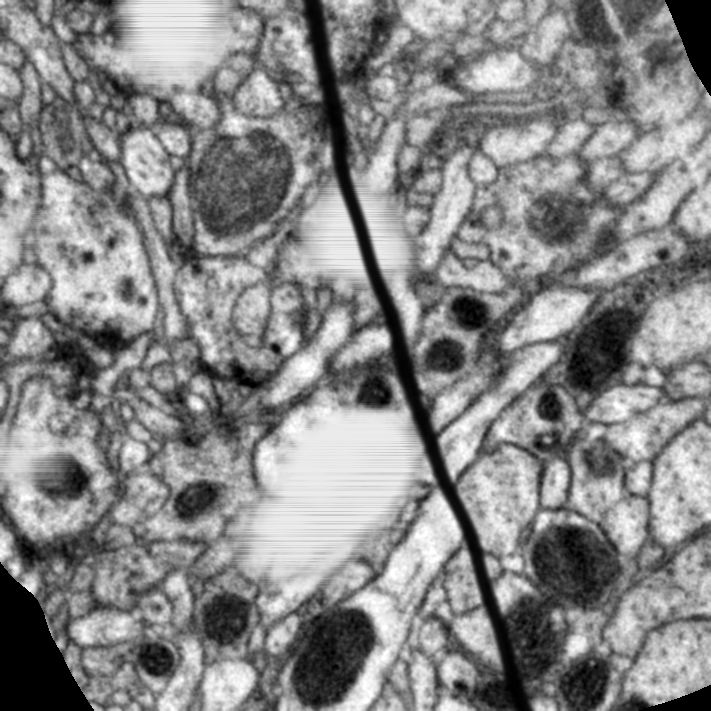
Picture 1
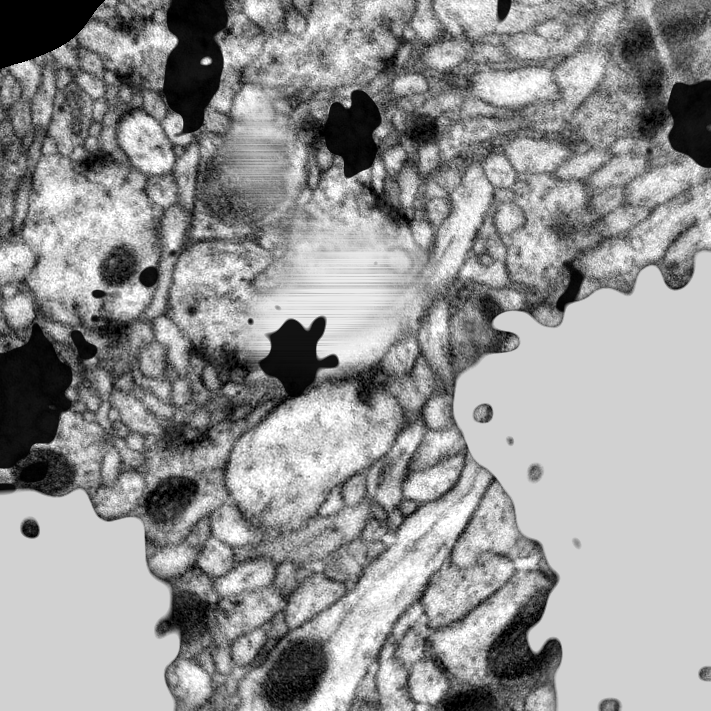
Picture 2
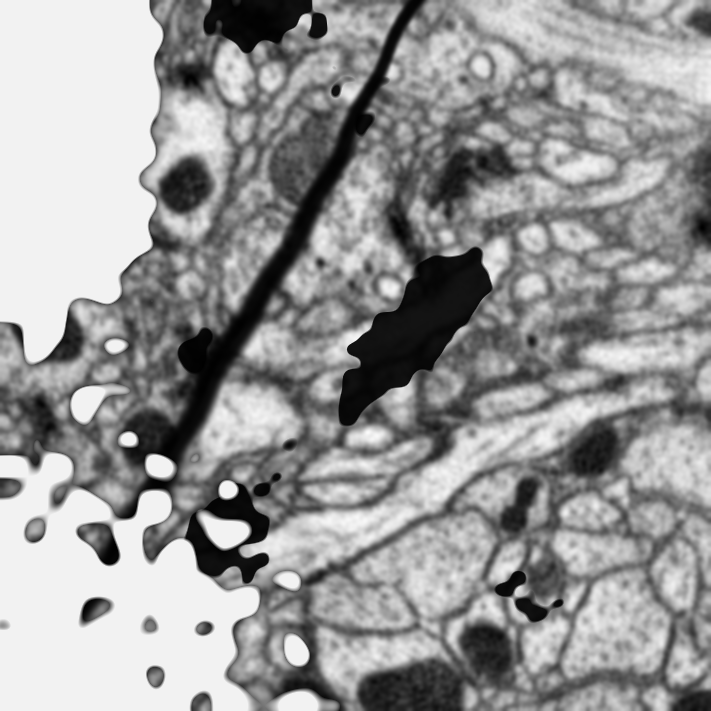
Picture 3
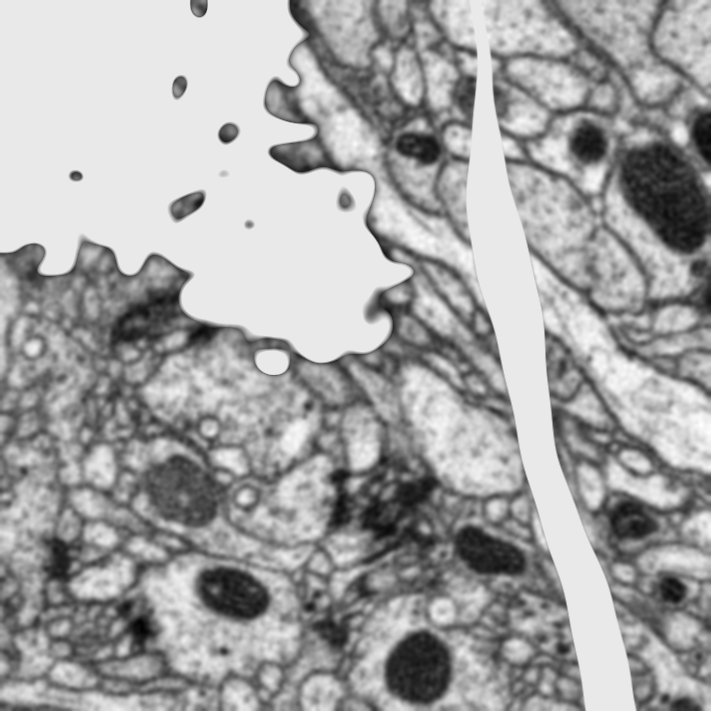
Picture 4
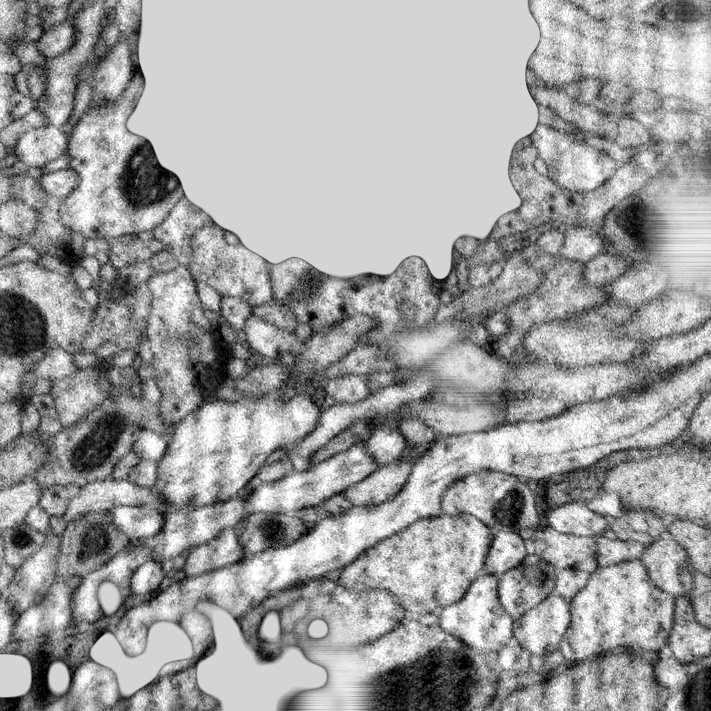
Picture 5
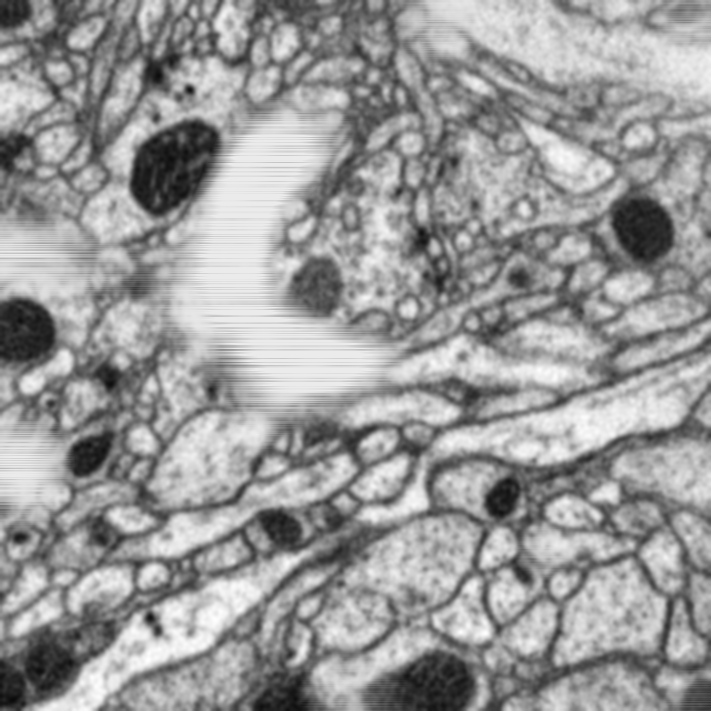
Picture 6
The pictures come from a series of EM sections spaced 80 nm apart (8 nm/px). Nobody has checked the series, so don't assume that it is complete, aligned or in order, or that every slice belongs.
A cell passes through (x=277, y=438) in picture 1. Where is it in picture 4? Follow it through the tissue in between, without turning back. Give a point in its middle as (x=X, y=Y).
(x=477, y=452)

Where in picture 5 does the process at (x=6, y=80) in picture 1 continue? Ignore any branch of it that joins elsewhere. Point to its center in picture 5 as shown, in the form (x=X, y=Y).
(x=136, y=1)

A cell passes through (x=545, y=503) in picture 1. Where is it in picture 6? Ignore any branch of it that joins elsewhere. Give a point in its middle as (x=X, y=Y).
(x=503, y=545)

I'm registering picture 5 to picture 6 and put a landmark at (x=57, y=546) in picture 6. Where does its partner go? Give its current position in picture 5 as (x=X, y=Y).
(x=56, y=551)

